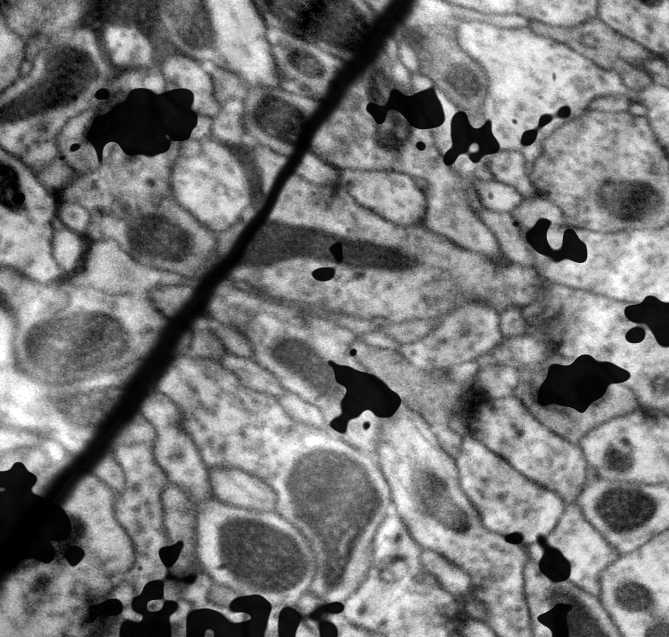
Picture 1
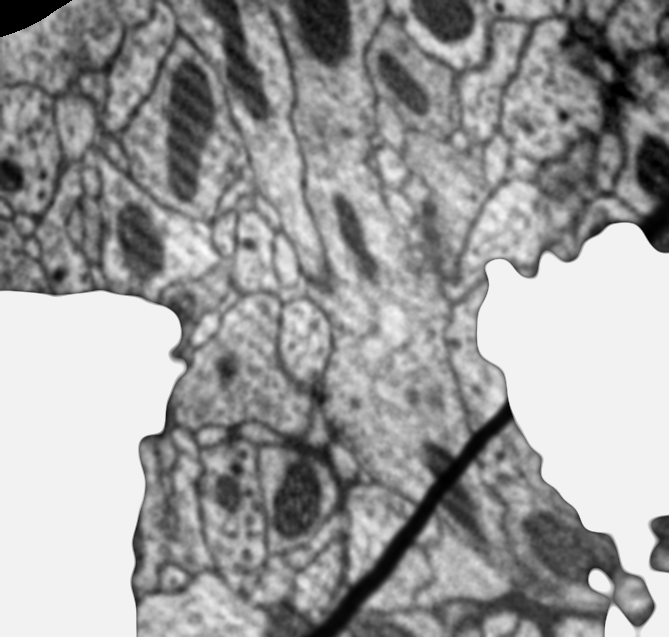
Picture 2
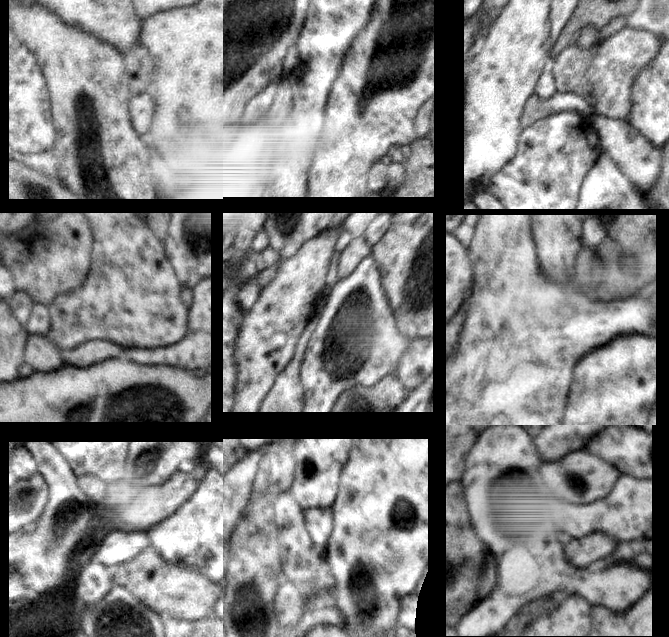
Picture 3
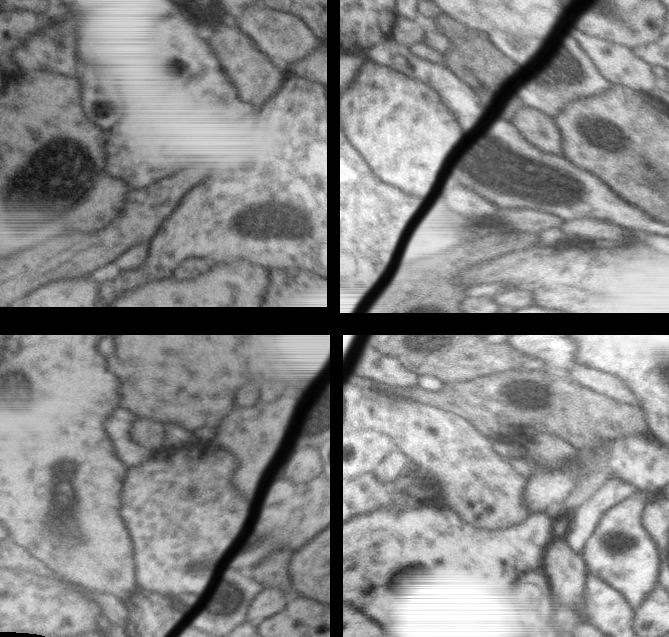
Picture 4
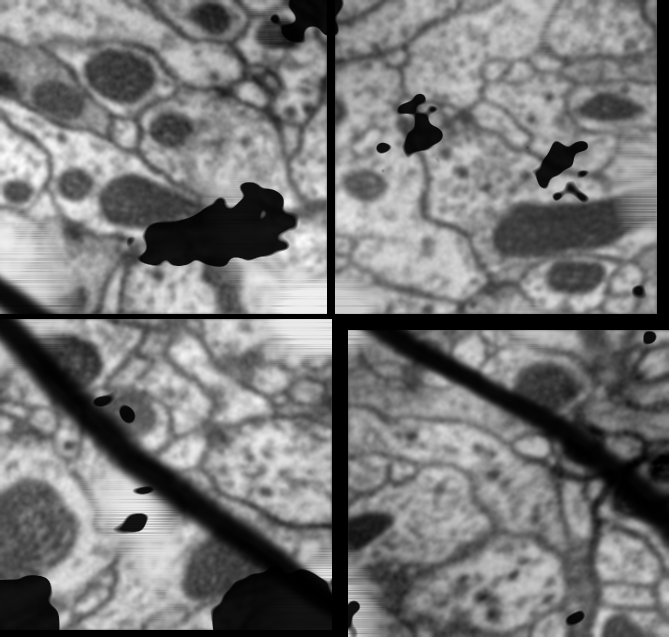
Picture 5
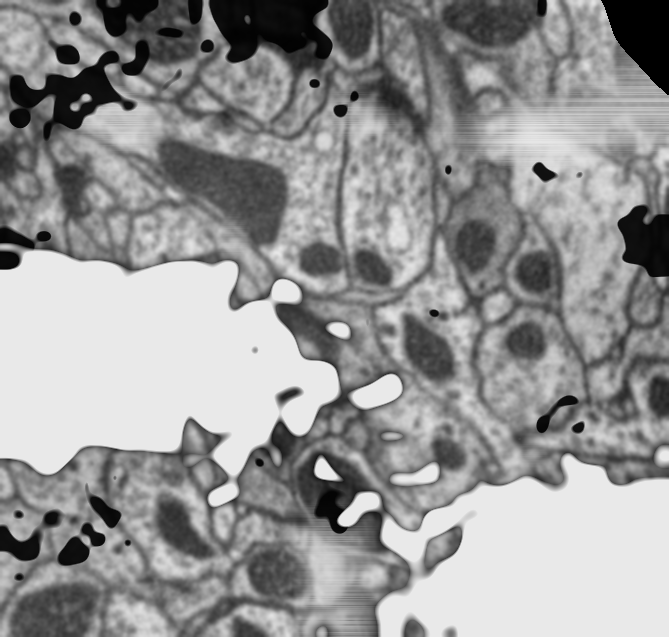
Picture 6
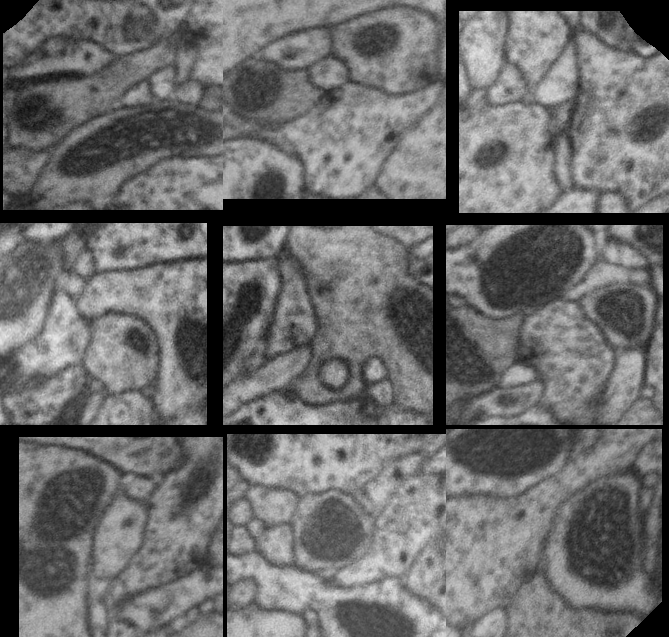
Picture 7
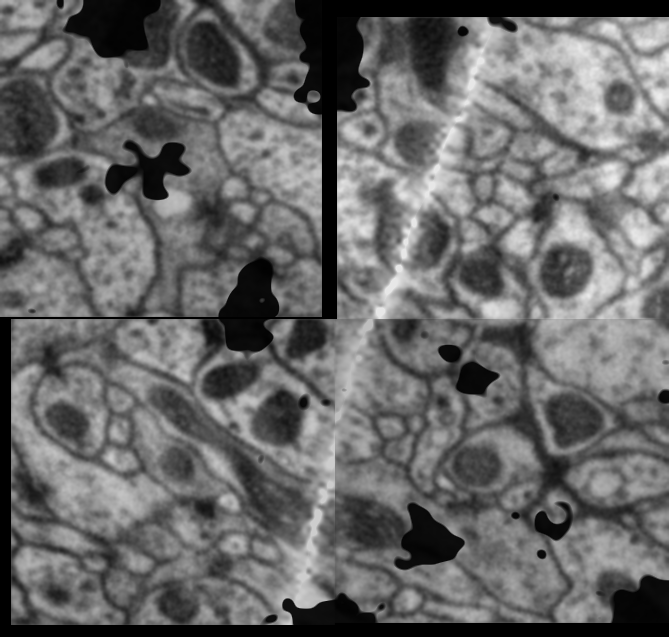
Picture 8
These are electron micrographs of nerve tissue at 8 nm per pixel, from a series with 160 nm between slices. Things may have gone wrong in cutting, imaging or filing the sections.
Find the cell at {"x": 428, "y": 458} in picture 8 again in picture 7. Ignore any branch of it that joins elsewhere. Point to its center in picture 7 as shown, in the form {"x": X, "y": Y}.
{"x": 67, "y": 334}

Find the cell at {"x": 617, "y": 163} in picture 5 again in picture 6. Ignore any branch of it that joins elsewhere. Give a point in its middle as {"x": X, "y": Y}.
{"x": 66, "y": 477}

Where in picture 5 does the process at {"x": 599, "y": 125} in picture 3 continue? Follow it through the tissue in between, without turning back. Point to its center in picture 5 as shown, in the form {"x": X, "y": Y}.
{"x": 184, "y": 453}

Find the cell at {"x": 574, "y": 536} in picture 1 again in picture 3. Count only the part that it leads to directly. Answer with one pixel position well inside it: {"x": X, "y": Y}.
{"x": 639, "y": 509}

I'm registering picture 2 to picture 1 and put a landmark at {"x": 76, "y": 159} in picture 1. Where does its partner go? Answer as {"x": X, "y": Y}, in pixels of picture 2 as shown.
{"x": 390, "y": 636}

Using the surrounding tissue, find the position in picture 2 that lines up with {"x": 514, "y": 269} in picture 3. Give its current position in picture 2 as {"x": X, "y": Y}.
{"x": 350, "y": 294}

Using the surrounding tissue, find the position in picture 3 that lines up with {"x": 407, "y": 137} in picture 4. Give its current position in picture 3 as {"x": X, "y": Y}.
{"x": 663, "y": 83}

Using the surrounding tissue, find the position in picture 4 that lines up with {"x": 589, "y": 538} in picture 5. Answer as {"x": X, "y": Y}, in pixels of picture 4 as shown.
{"x": 554, "y": 577}

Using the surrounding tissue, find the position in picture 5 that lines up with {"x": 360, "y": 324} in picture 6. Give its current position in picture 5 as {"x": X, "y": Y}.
{"x": 51, "y": 236}

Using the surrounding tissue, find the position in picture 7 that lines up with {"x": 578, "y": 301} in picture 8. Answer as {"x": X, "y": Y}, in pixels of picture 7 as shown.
{"x": 104, "y": 516}

